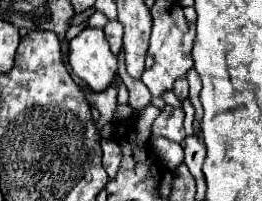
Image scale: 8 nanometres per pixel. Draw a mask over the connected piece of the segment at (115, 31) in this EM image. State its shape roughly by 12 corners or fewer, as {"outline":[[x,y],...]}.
{"outline":[[107,22],[105,36],[111,50],[119,54],[123,46],[121,22]]}

